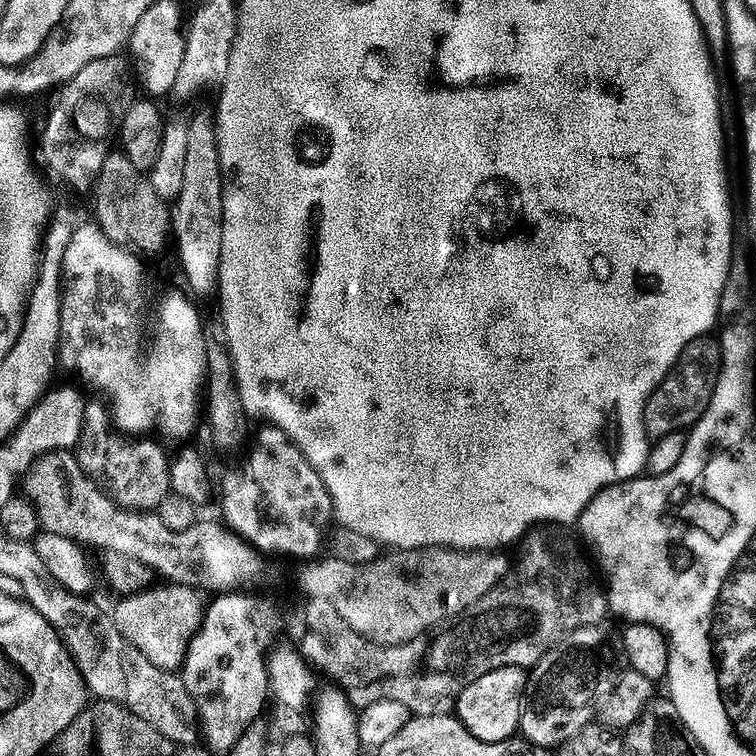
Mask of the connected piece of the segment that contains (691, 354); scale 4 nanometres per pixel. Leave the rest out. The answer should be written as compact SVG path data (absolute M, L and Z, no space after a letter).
M711 335L700 336L694 342L690 342L682 350L680 357L676 359L676 365L666 374L666 378L657 386L650 398L644 404L644 429L649 441L662 438L666 434L684 432L691 429L692 425L702 418L706 406L710 406L710 398L714 394L714 386L718 382L720 373L720 341Z

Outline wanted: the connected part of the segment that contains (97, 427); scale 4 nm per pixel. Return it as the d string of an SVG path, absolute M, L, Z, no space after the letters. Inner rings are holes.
M85 403L80 439L76 441L74 447L74 455L80 464L80 469L91 478L101 476L108 483L106 488L111 499L120 508L125 510L159 509L160 503L170 495L169 457L164 457L163 450L148 441L148 438L121 438L115 431L108 432L108 428L110 429L110 416L105 405Z

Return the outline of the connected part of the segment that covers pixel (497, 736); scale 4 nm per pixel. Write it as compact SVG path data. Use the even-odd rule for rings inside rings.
M502 666L498 670L490 670L490 674L482 674L482 678L470 682L470 686L466 686L462 694L458 694L454 715L463 722L466 730L470 730L470 734L474 734L474 738L482 738L482 742L510 740L517 735L525 696L525 669Z

